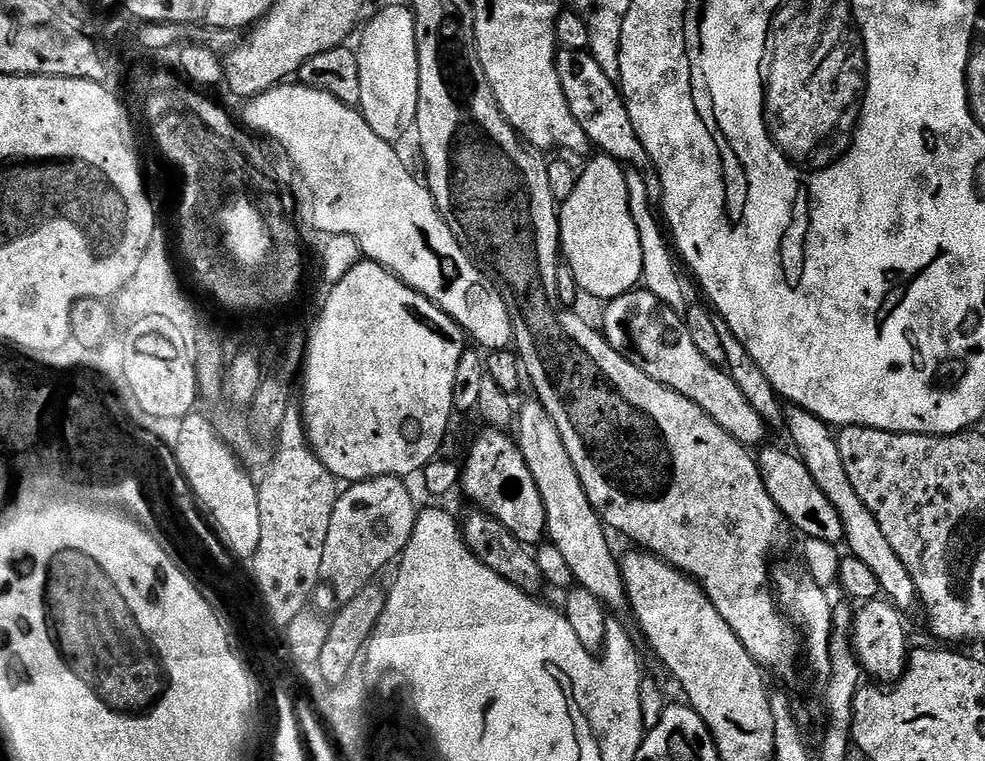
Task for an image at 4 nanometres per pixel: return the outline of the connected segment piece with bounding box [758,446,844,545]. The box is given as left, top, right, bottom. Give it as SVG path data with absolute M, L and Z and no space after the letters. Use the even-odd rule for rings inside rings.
M764 446L759 449L758 463L762 482L770 498L774 498L774 506L778 506L778 510L791 527L793 524L801 532L801 537L822 539L824 542L839 545L844 538L842 518L838 518L838 510L834 510L830 498L826 498L818 482L810 478L810 470L803 460L795 451L787 447L786 449L768 447Z

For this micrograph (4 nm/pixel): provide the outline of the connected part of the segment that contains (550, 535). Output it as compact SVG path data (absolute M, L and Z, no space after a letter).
M529 398L524 405L519 405L515 413L514 439L542 496L546 514L547 539L554 546L558 546L558 551L566 558L572 571L573 581L579 587L590 590L590 594L594 594L594 598L598 598L609 609L627 609L628 595L624 589L624 575L620 572L621 561L612 553L612 544L608 541L609 533L606 531L606 525L592 508L590 498L582 486L582 478L578 478L578 470L574 470L574 462L570 462L570 453L567 452L566 445L562 443L562 434L558 434L558 426L554 426L554 418L546 414L540 400Z

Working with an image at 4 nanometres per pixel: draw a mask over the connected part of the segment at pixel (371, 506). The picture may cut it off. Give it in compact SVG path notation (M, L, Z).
M379 476L355 481L339 495L330 519L320 579L312 599L317 611L328 614L339 612L375 579L373 577L380 570L403 553L418 518L418 507L405 484L401 477Z

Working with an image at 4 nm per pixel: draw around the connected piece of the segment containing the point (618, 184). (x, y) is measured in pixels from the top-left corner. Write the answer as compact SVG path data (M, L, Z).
M603 154L593 155L588 160L586 172L576 178L574 192L559 205L560 250L563 263L572 271L577 289L593 296L596 300L607 302L616 300L622 294L633 291L641 283L642 242L638 226L630 214L630 194L628 193L628 172L625 165Z

